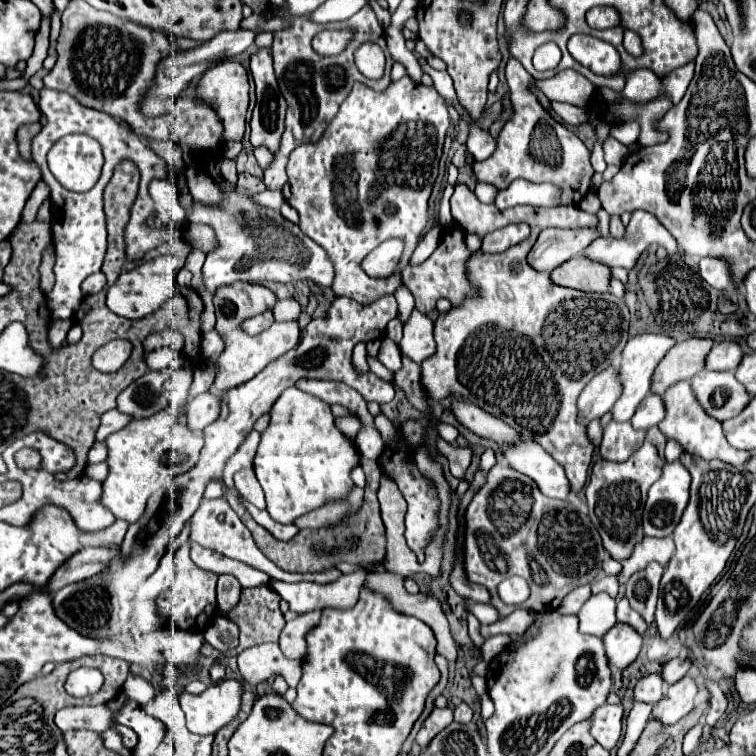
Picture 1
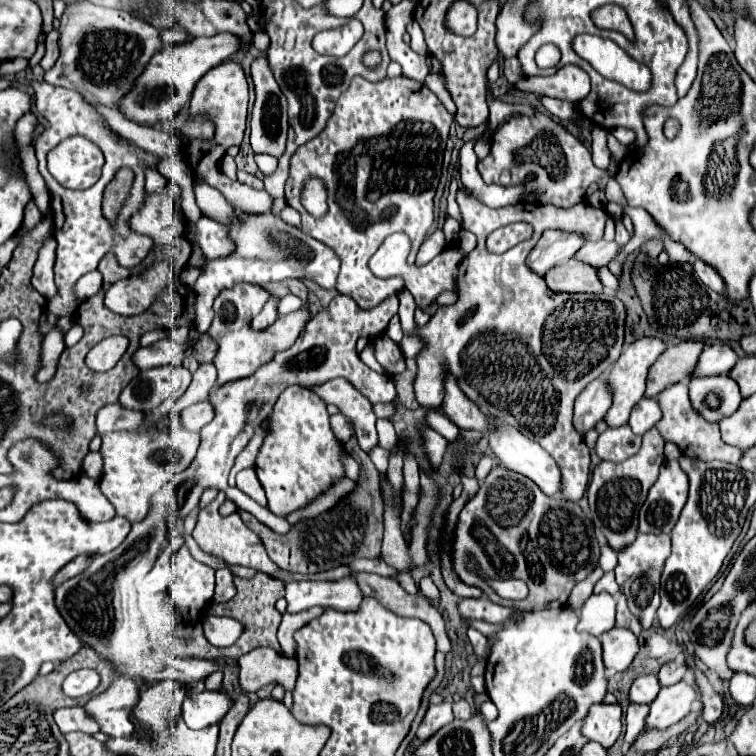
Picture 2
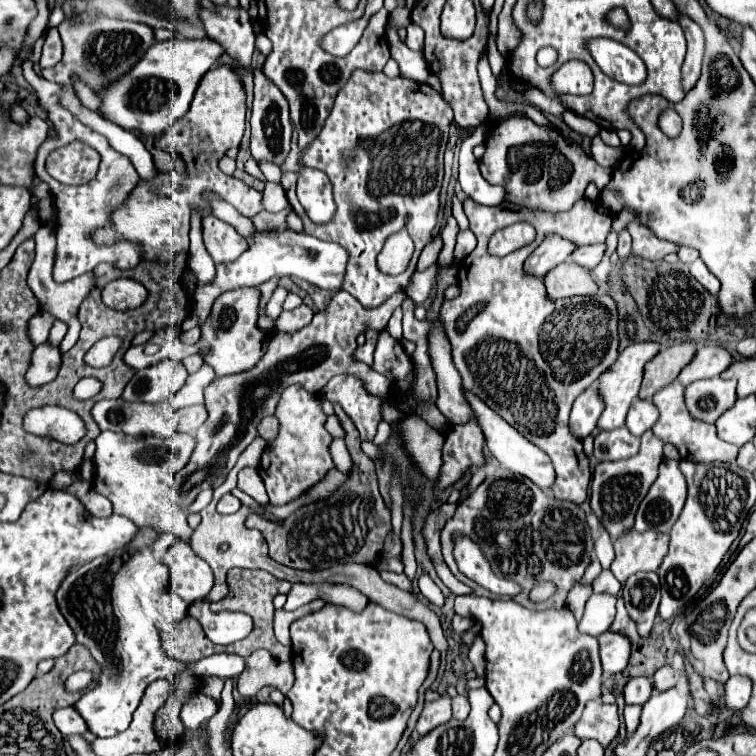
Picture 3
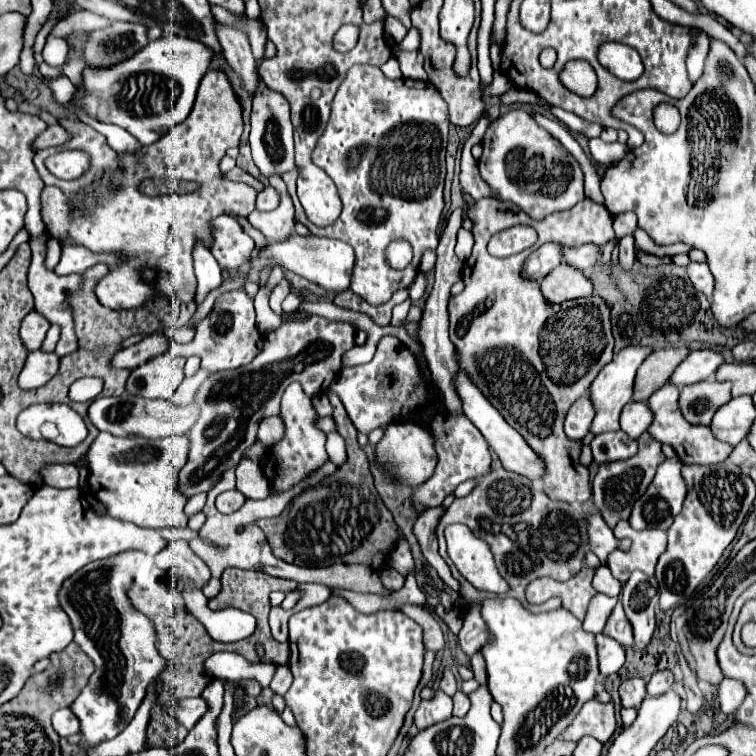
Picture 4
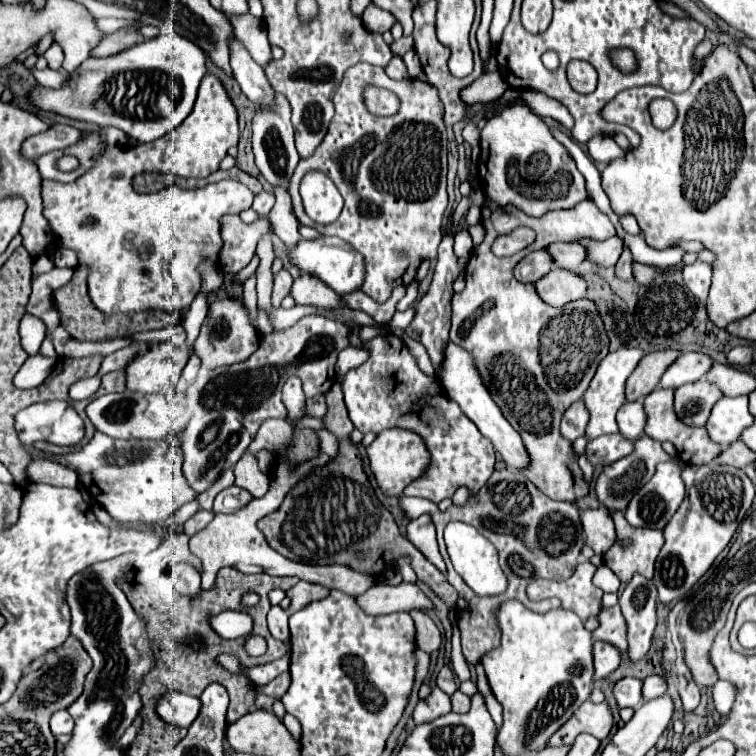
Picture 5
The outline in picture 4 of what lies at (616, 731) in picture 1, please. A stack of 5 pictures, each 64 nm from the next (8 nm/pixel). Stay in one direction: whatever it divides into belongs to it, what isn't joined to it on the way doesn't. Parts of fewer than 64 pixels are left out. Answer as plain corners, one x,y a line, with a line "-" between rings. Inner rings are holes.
588,700
576,720
566,728
564,740
580,740
582,736
592,736
606,744
616,730
614,704
602,704
598,700

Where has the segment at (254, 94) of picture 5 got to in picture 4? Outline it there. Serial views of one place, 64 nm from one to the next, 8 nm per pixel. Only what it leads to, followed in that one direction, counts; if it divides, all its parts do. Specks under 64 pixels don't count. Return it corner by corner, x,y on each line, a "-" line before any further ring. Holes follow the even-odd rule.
218,22
216,36
218,36
218,42
222,46
222,54
228,60
228,64
242,76
246,88
250,92
254,92
260,76
254,70
256,60
252,56
248,34
242,28
234,28
234,26

